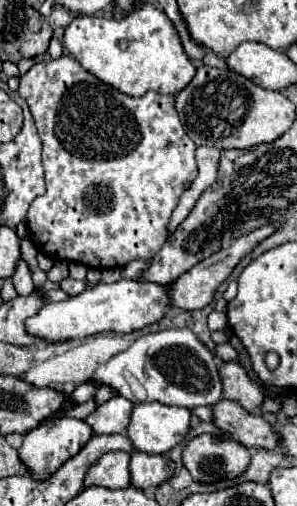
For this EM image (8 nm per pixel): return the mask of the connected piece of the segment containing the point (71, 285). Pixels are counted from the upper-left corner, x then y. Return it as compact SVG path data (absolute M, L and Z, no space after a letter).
M65 278L65 280L59 282L59 286L61 286L69 296L77 296L77 294L81 294L81 292L87 288L87 282L73 280L73 278Z

